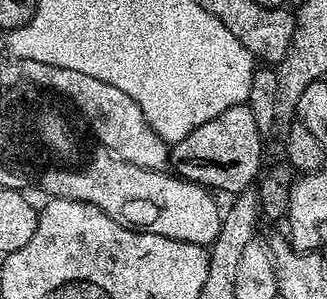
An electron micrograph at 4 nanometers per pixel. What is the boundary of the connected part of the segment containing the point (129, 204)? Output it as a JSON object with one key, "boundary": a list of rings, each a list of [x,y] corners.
{"boundary":[[[100,150],[81,172],[75,172],[72,166],[66,170],[47,170],[39,180],[45,197],[81,200],[98,206],[98,210],[130,228],[211,246],[222,219],[222,208],[216,205],[217,197],[201,184],[193,184],[176,174],[167,176],[166,173],[164,170],[134,166],[118,155]]]}

